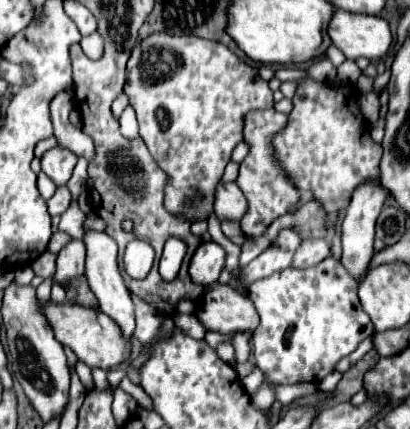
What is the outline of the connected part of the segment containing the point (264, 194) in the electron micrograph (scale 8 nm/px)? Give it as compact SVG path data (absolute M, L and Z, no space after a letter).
M274 108L254 110L254 112L246 114L244 140L250 144L250 152L244 158L244 162L240 164L240 174L238 174L236 182L238 182L240 190L244 192L244 196L248 201L248 211L240 221L242 232L248 238L264 234L264 230L268 230L268 226L276 218L280 218L284 214L290 214L290 210L294 206L298 206L298 202L300 202L300 190L296 190L292 186L292 178L288 178L288 174L284 174L284 168L276 160L274 146L272 146L272 138L280 130L284 130L284 124L288 126L288 116L276 112Z

